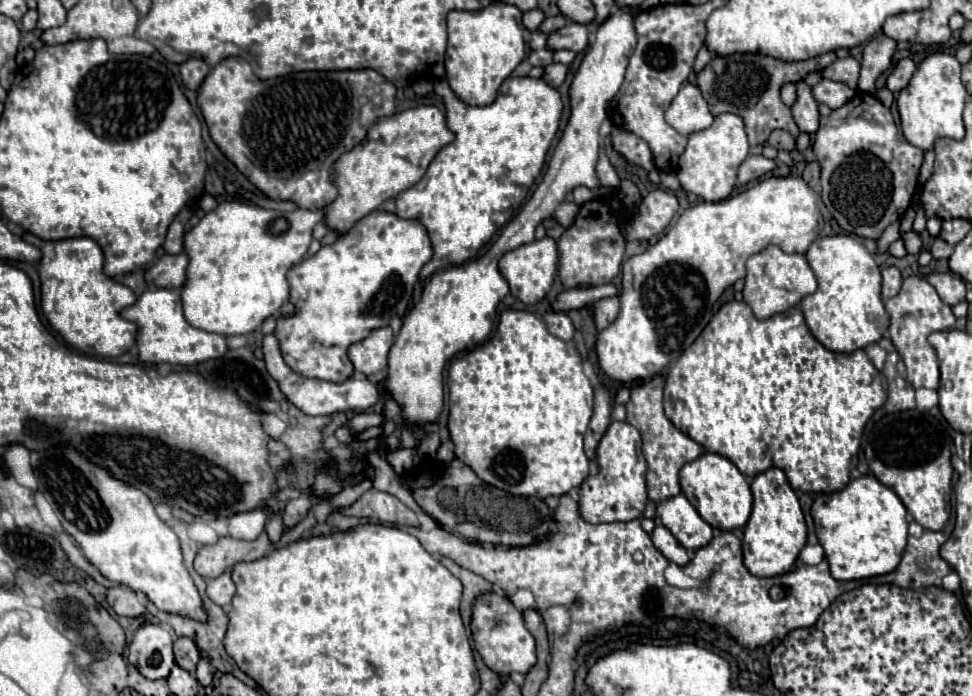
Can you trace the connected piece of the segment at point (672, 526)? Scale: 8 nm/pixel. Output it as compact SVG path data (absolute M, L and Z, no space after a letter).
M683 493L659 503L657 517L689 551L705 547L713 537L711 525L701 519L697 509L687 501Z

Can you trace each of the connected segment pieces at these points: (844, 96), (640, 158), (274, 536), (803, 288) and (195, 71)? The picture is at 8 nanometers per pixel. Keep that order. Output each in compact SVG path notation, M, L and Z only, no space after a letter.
M821 79L815 87L813 87L813 97L817 99L817 103L825 103L831 109L839 109L841 105L845 105L851 97L855 95L855 91L843 83L831 81L831 79Z
M617 127L613 129L611 137L613 137L613 147L615 147L615 151L619 151L621 155L625 155L631 163L641 165L641 167L645 167L647 171L655 169L653 153L651 153L649 145L647 145L641 137L637 137L637 135L631 133L631 131L617 129Z
M275 511L267 523L267 533L269 533L269 539L271 541L279 541L281 533L283 533L283 519L281 519L281 511Z
M767 245L763 251L747 259L747 277L743 287L743 299L753 309L755 317L767 319L775 313L797 305L805 295L815 293L817 281L803 255L787 255L777 245Z
M187 59L181 67L179 67L179 73L181 73L181 79L183 79L183 85L187 89L197 89L205 75L209 73L209 65L203 61L203 59Z

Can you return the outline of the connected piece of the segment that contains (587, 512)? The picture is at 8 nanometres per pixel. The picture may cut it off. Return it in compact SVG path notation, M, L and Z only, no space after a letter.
M611 421L595 451L597 473L589 475L579 487L579 515L589 523L631 521L643 515L647 503L645 471L647 463L641 451L639 431L625 421Z

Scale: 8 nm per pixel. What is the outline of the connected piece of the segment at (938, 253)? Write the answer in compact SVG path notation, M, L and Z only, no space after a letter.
M939 237L933 241L931 255L933 255L935 259L949 259L951 253L953 253L953 245L947 245L947 241L943 241L943 239L939 239Z

